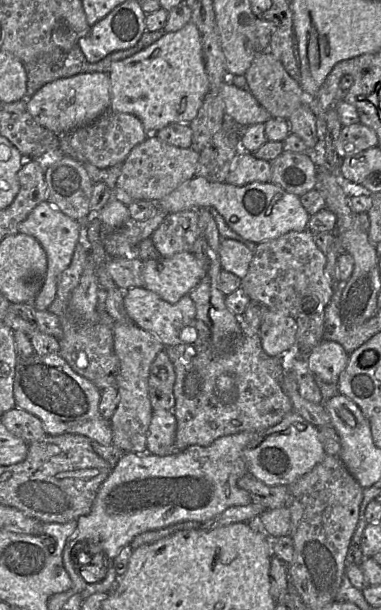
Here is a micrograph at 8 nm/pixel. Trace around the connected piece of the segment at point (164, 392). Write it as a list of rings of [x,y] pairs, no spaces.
[[[165,350],[154,359],[148,380],[149,398],[153,411],[173,411],[175,406],[174,366]]]

